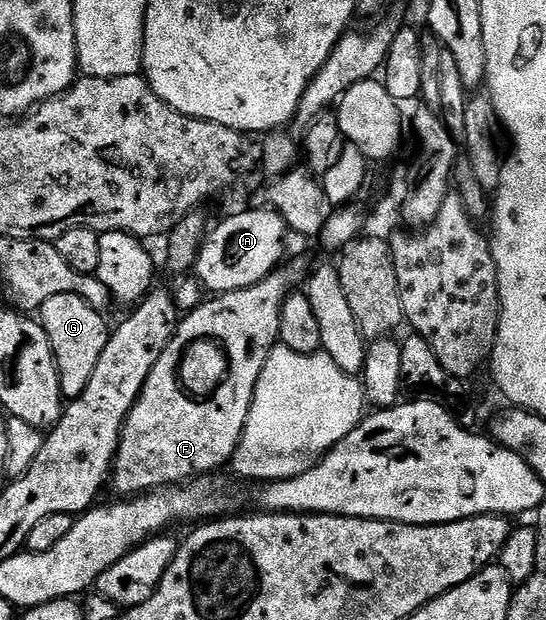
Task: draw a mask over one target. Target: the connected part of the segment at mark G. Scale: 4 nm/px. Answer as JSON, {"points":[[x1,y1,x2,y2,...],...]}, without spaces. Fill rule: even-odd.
{"points":[[59,293,51,297,51,301,43,301,39,308,39,322,51,341,61,394,66,400,77,399,79,393,87,389,87,381,91,381,91,373,95,373,95,365,103,349,107,349,111,327,105,324,105,318,102,312,91,309,83,297,75,297,71,293]]}

